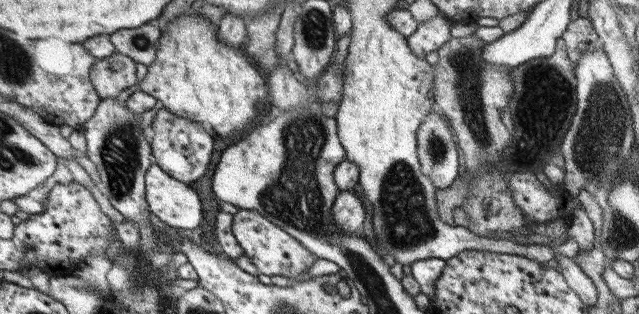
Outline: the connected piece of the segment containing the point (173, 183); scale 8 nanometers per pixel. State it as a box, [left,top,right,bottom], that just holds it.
[145,164,202,230]

